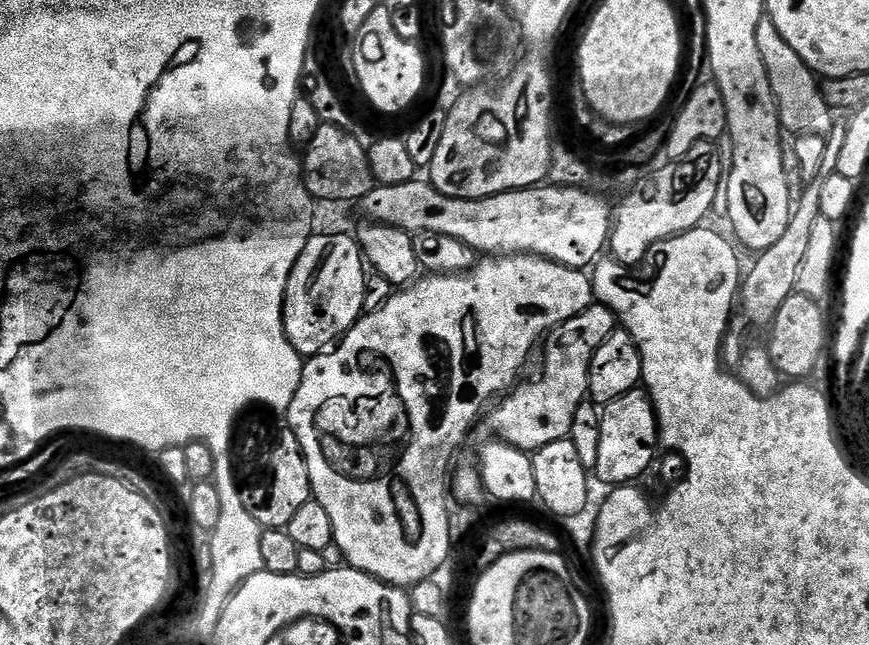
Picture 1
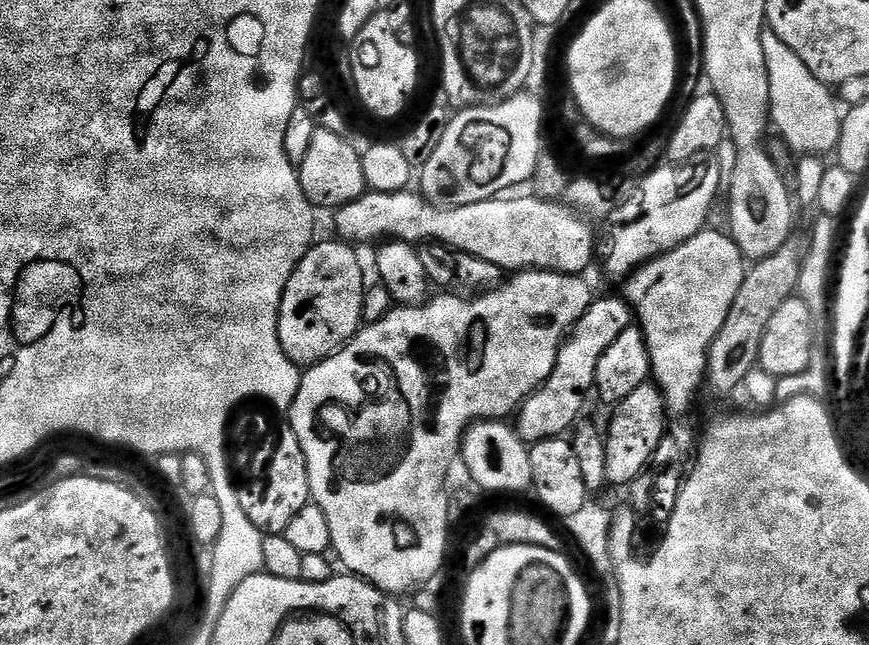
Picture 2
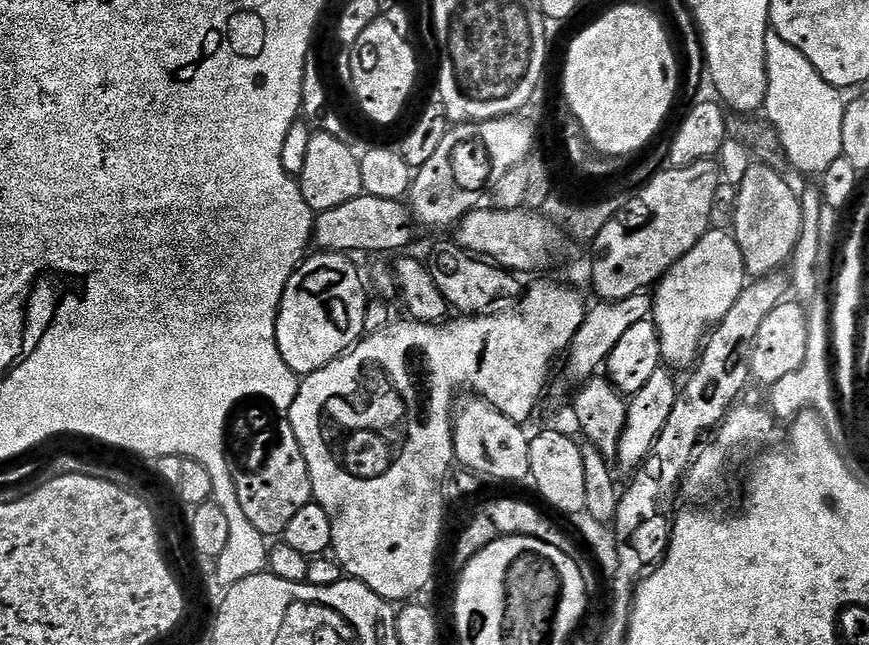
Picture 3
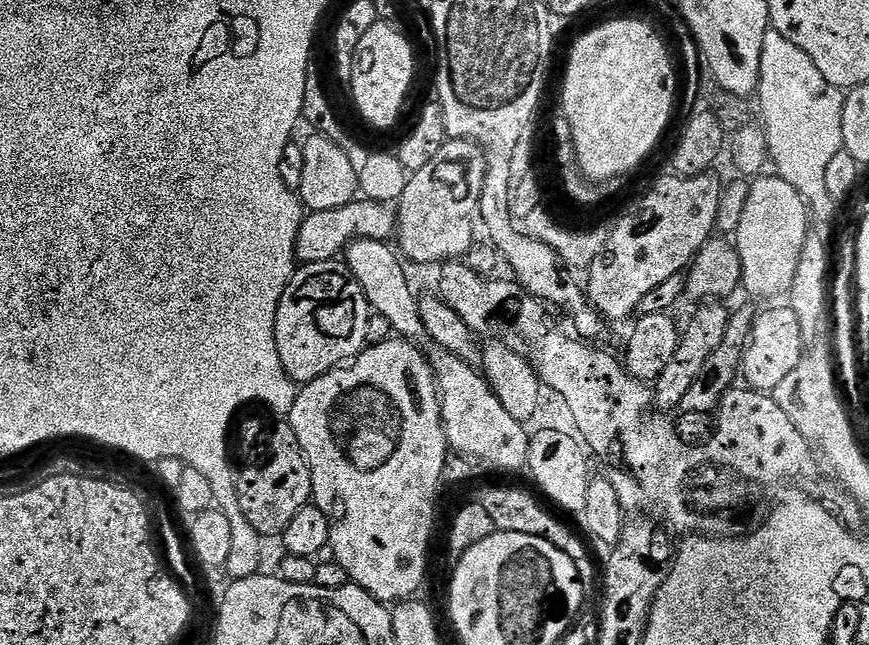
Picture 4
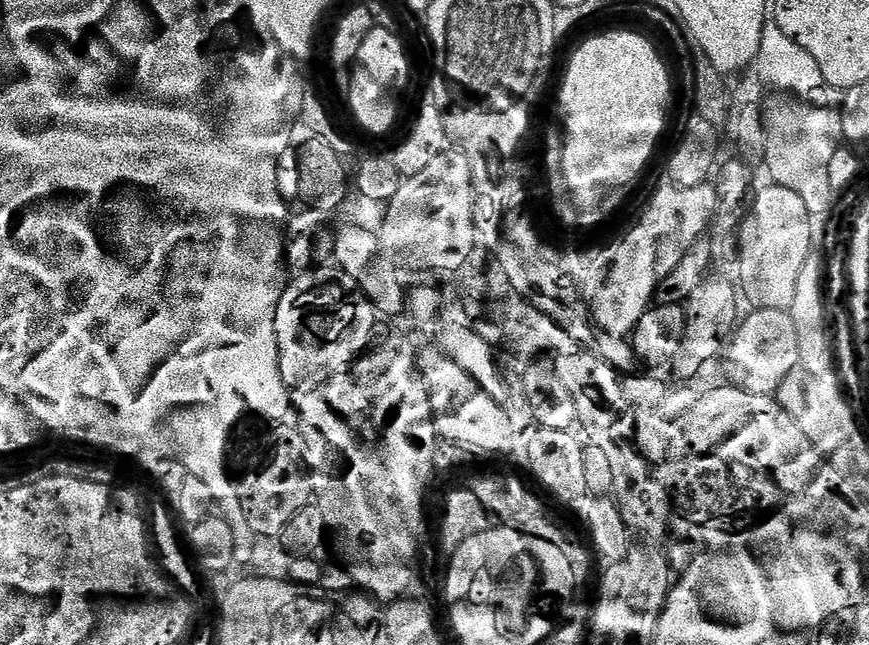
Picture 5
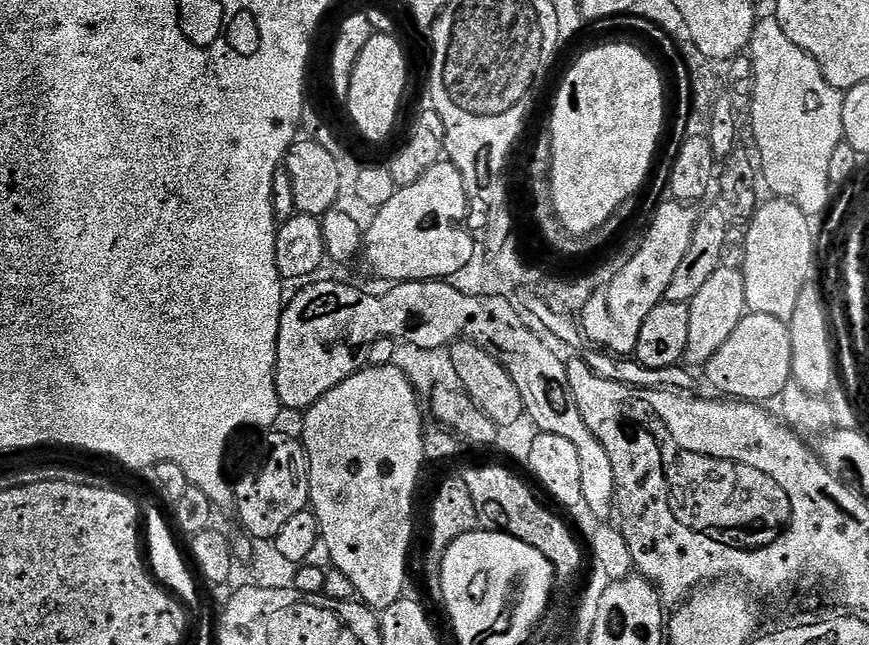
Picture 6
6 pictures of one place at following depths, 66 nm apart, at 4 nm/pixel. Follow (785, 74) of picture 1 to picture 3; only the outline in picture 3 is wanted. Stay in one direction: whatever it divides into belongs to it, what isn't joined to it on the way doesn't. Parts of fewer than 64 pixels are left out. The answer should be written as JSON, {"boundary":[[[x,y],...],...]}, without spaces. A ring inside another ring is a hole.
{"boundary":[[[775,34],[766,38],[766,74],[768,93],[763,111],[780,132],[786,158],[797,173],[805,172],[808,178],[823,177],[830,162],[844,155],[842,122],[846,100],[840,97],[841,89],[830,86],[801,52]]]}

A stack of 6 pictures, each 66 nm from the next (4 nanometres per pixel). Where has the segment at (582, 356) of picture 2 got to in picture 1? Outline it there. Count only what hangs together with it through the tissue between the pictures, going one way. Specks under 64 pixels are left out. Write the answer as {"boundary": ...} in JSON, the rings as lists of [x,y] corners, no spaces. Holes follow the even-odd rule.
{"boundary":[[[594,302],[582,310],[582,314],[563,320],[552,329],[542,344],[544,373],[533,384],[521,383],[511,389],[491,409],[490,415],[496,420],[495,435],[529,454],[542,446],[550,446],[550,442],[568,439],[574,410],[578,410],[588,396],[588,375],[594,350],[598,350],[598,346],[602,346],[617,327],[615,314],[605,304]]]}

